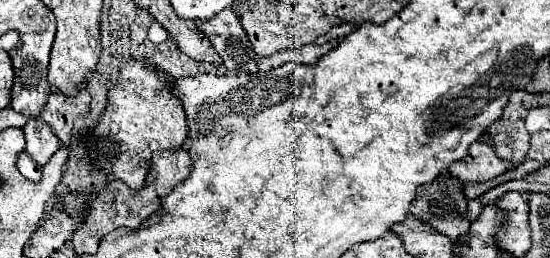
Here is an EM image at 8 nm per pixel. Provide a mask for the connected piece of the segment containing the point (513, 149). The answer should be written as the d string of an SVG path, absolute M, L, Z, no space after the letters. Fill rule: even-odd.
M522 89L512 93L502 117L488 127L488 133L494 137L496 155L512 161L514 165L526 159L530 145L530 135L524 127L524 117L522 117L524 105L530 105L530 95Z

